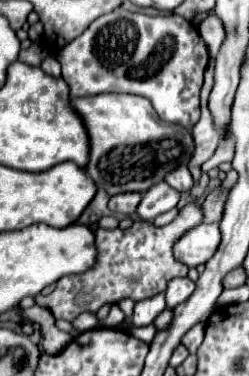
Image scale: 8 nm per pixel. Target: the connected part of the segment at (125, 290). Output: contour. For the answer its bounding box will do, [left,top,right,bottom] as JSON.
[36,186,228,322]

